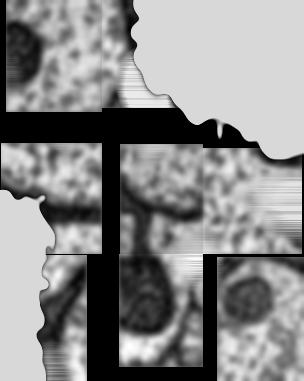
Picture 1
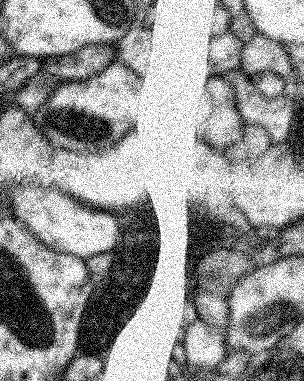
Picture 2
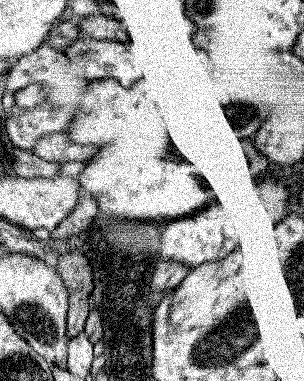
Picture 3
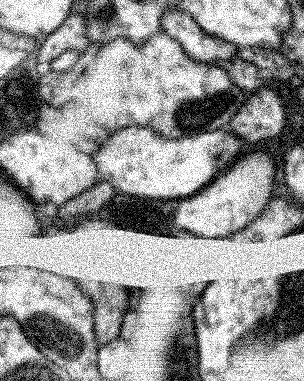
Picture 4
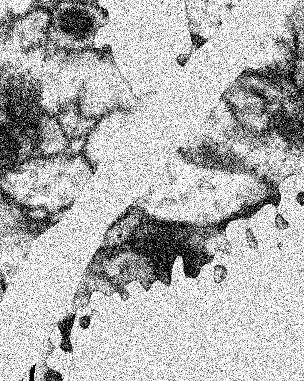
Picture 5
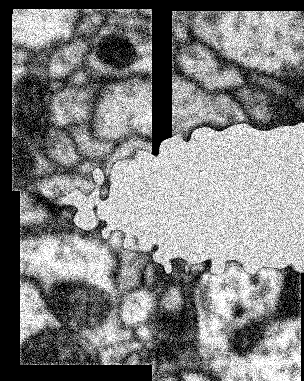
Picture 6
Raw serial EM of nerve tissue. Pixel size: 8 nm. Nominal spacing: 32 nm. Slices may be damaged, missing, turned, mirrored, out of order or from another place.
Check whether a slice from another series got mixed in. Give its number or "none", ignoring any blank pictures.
1

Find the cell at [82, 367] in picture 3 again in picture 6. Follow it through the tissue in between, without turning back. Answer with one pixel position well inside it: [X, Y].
[136, 308]

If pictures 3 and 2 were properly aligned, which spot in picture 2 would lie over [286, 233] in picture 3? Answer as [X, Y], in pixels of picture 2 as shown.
[12, 238]

